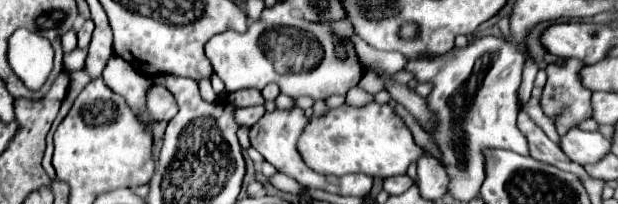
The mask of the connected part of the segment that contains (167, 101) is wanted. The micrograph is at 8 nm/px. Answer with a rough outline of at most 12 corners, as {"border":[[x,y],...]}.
{"border":[[160,83],[148,91],[148,115],[170,121],[178,113],[174,95]]}

